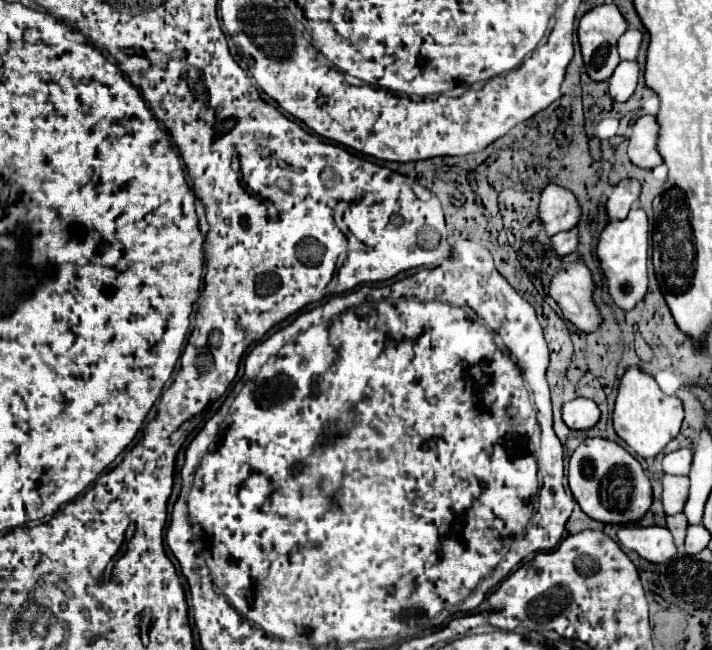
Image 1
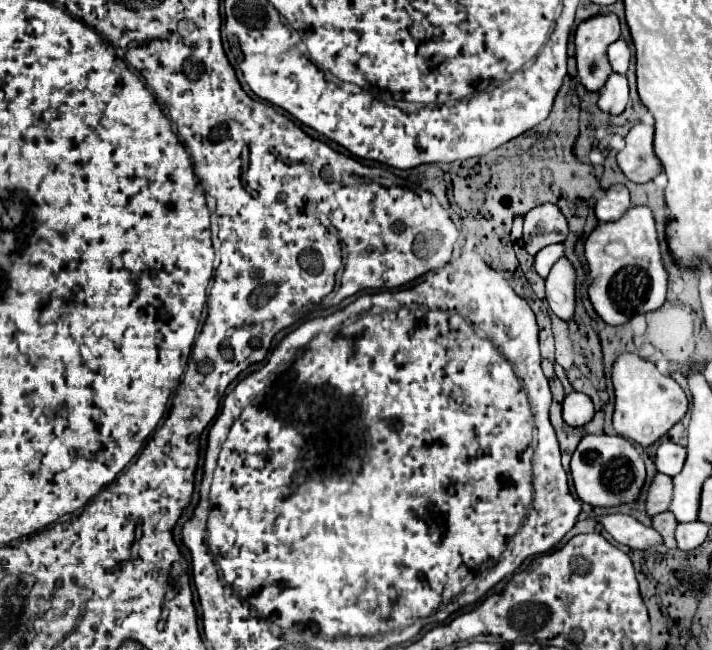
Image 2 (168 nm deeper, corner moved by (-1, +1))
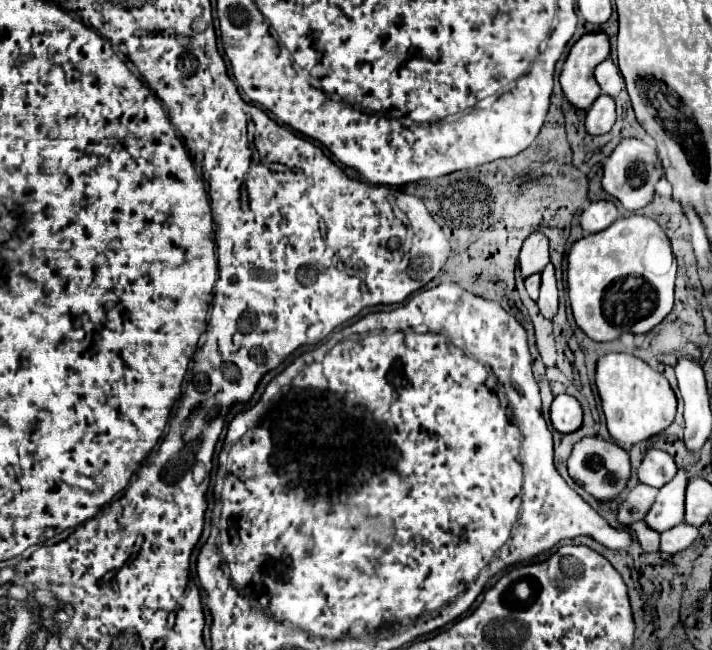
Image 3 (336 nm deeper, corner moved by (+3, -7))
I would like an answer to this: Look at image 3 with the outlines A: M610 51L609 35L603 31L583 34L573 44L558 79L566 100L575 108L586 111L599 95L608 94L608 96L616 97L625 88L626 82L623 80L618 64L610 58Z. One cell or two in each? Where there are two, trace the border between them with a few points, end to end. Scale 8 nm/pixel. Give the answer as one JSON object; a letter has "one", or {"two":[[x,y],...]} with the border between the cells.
{"A":{"two":[[609,57],[603,59],[593,71],[602,93]]}}

